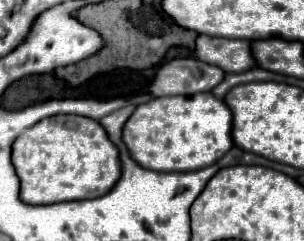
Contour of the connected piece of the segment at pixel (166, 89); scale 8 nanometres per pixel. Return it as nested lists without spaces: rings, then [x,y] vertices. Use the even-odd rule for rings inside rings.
[[[174,58],[156,72],[148,92],[156,98],[174,94],[192,96],[196,92],[210,92],[224,76],[226,74],[212,64],[204,64],[194,58]]]

